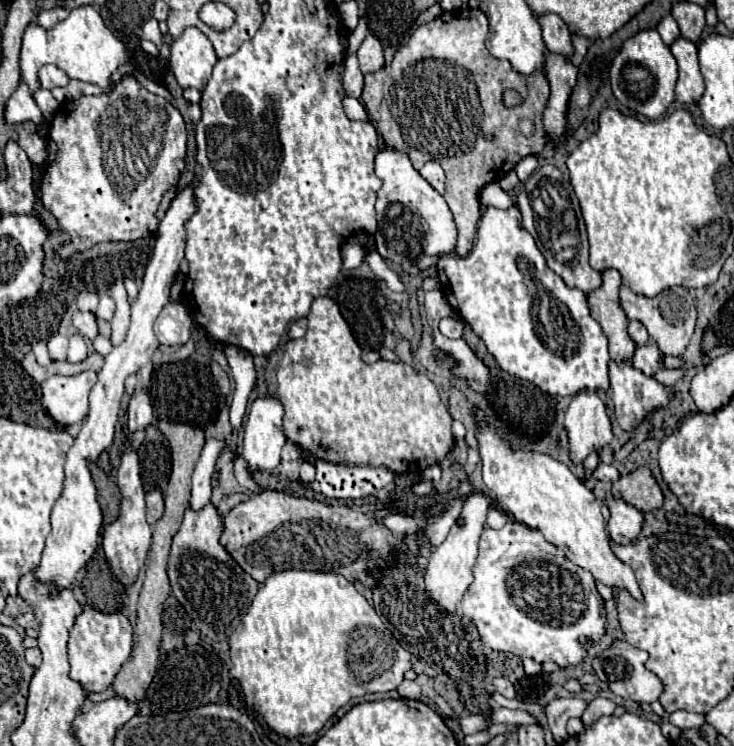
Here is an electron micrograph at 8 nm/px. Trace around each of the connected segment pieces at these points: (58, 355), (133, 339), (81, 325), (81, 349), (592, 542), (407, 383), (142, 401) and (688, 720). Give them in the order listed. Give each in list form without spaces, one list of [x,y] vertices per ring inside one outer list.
[[[60,333],[52,335],[50,341],[48,341],[48,353],[50,353],[52,359],[64,361],[66,359],[66,337],[60,335]]]
[[[188,185],[186,189],[182,189],[176,195],[170,209],[166,211],[166,217],[160,221],[154,255],[146,267],[142,289],[132,305],[132,325],[128,329],[128,337],[124,339],[124,343],[114,347],[110,355],[106,355],[104,367],[98,373],[98,383],[90,391],[88,419],[84,421],[80,435],[76,437],[74,445],[70,447],[70,451],[66,455],[66,481],[64,481],[64,491],[52,511],[52,531],[46,539],[46,549],[42,553],[42,561],[32,571],[36,581],[54,585],[54,589],[50,591],[50,597],[56,597],[58,591],[62,591],[62,589],[72,589],[73,587],[77,601],[83,605],[87,604],[80,584],[76,583],[76,575],[86,565],[86,561],[94,555],[94,551],[98,547],[100,527],[102,527],[102,511],[96,501],[96,487],[94,487],[88,463],[96,461],[98,455],[112,445],[114,425],[116,425],[116,417],[120,411],[120,399],[124,395],[124,379],[130,373],[136,373],[140,367],[144,367],[152,359],[152,355],[158,347],[158,339],[154,337],[152,325],[154,325],[154,319],[158,317],[158,313],[162,311],[162,307],[170,301],[168,299],[170,285],[172,285],[172,281],[178,273],[178,265],[184,257],[184,245],[186,245],[184,223],[194,213],[196,213],[194,191]]]
[[[76,309],[74,315],[72,315],[72,323],[74,323],[74,327],[76,327],[82,335],[86,335],[88,339],[94,339],[94,337],[98,335],[96,317],[92,312],[82,312]]]
[[[76,335],[70,339],[70,349],[68,349],[68,361],[70,363],[80,363],[84,361],[88,355],[88,349],[86,349],[86,343],[84,343],[84,337]]]
[[[476,411],[476,421],[482,457],[482,481],[498,501],[498,507],[514,521],[538,529],[550,543],[562,549],[574,565],[590,571],[596,581],[608,585],[610,589],[626,589],[634,599],[642,601],[634,571],[630,565],[622,563],[608,545],[604,517],[594,493],[578,477],[574,477],[564,463],[548,455],[534,455],[532,451],[514,453],[508,443],[500,441],[500,437],[496,437],[496,433],[482,423],[482,411]]]
[[[318,297],[314,299],[312,303],[312,309],[308,313],[308,331],[302,339],[290,339],[284,347],[282,353],[274,351],[266,363],[266,383],[268,383],[268,389],[270,393],[274,393],[284,409],[286,409],[286,415],[284,415],[284,433],[286,433],[286,439],[300,445],[302,449],[310,451],[314,457],[318,459],[326,459],[326,461],[334,461],[334,463],[348,463],[348,465],[386,465],[390,471],[394,473],[408,473],[410,469],[414,469],[418,463],[420,463],[420,469],[426,469],[428,465],[434,465],[434,463],[440,463],[448,451],[452,449],[454,445],[454,437],[452,437],[452,417],[448,413],[448,409],[444,407],[444,403],[440,401],[440,393],[436,389],[436,385],[424,375],[424,373],[418,373],[414,367],[410,367],[408,363],[390,363],[390,361],[376,361],[372,365],[366,365],[362,359],[360,359],[360,347],[356,343],[356,339],[352,337],[352,331],[346,323],[346,319],[342,317],[340,313],[340,307],[334,299],[330,297]]]
[[[148,391],[136,393],[128,405],[128,431],[134,433],[138,429],[146,429],[152,415],[154,415],[154,409],[152,409]]]
[[[674,711],[670,713],[670,723],[678,729],[700,729],[700,725],[704,725],[704,715],[690,711]]]

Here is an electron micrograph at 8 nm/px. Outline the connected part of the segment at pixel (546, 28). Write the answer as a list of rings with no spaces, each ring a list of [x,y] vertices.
[[[550,13],[540,17],[538,21],[542,25],[548,51],[556,53],[556,55],[570,57],[574,53],[574,47],[572,47],[572,37],[570,37],[568,25],[558,15],[550,15]]]

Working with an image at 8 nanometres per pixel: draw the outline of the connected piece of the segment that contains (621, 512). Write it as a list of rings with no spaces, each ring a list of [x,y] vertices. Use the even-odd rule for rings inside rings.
[[[608,497],[606,499],[608,507],[610,507],[610,521],[608,521],[608,531],[612,535],[612,539],[618,543],[618,545],[628,545],[632,543],[640,531],[642,531],[642,525],[644,525],[644,515],[630,507],[628,503],[624,501],[618,501],[618,499],[612,499]]]

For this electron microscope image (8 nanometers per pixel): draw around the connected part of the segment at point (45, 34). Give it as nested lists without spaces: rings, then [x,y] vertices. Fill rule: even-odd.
[[[78,7],[70,11],[66,21],[60,21],[54,29],[46,31],[36,23],[28,25],[22,37],[22,51],[20,51],[20,69],[22,81],[28,85],[30,93],[40,89],[38,83],[38,69],[46,63],[54,63],[62,67],[70,79],[80,79],[94,83],[98,87],[110,85],[110,75],[128,61],[126,45],[106,27],[104,19],[94,7]]]

